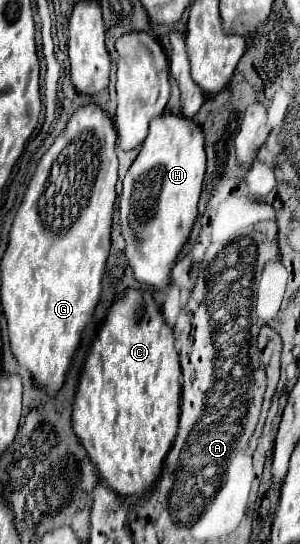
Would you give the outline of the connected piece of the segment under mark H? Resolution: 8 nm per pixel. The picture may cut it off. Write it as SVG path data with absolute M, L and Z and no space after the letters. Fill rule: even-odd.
M163 113L151 121L149 135L123 179L119 201L121 233L125 237L127 261L139 283L153 285L155 289L167 289L171 283L175 259L187 243L197 219L207 169L203 139L203 131L193 119ZM153 197L157 197L155 203Z

